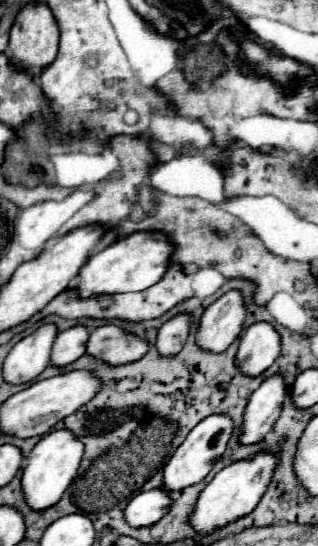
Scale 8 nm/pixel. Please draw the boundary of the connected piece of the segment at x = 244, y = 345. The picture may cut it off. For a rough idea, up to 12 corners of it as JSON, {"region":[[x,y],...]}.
{"region":[[256,322],[240,336],[236,366],[256,378],[280,354],[278,332]]}

